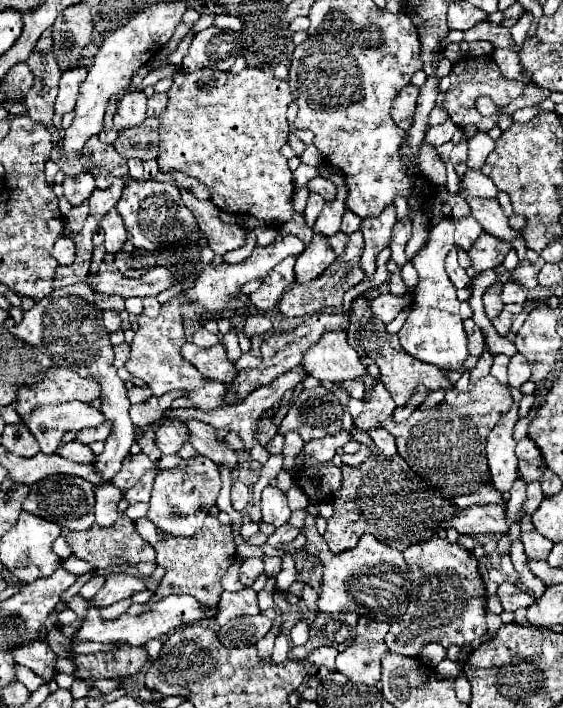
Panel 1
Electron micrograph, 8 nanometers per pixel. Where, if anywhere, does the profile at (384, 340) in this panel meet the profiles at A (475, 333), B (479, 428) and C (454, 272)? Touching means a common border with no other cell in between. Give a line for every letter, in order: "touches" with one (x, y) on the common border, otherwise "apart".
A: apart
B: touches (388, 391)
C: apart

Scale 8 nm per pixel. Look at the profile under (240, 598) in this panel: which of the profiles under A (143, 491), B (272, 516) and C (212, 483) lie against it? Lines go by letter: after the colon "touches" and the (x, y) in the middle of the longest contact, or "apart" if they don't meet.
A: apart
B: apart
C: apart

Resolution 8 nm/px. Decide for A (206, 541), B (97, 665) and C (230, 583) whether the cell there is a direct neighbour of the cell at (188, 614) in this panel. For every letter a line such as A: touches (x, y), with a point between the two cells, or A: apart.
A: touches (186, 594)
B: touches (130, 644)
C: apart

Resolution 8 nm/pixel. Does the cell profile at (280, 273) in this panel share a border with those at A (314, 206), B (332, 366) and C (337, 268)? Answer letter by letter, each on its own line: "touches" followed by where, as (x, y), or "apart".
A: apart
B: apart
C: touches (283, 294)

